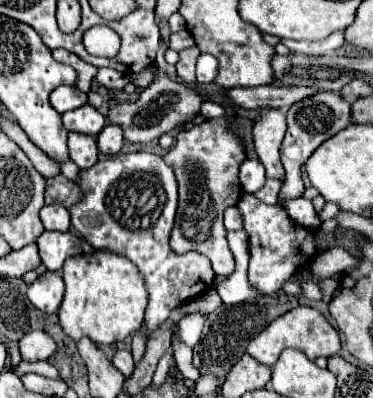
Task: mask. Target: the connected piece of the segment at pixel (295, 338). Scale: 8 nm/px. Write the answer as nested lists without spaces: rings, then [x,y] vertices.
[[[297,306],[289,312],[285,312],[283,316],[275,318],[257,338],[253,338],[247,352],[257,362],[261,362],[265,366],[273,366],[285,348],[297,348],[297,350],[305,352],[309,360],[315,360],[319,356],[325,356],[325,358],[335,356],[341,348],[341,340],[339,340],[337,330],[325,320],[325,316],[321,312],[317,312],[309,306]]]

